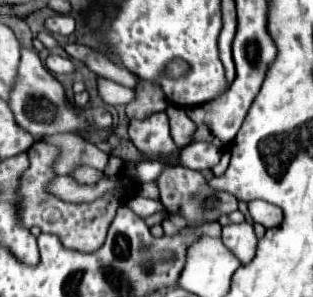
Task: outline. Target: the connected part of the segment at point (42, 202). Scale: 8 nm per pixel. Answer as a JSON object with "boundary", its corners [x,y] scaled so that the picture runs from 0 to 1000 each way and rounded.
{"boundary":[[[112,478],[86,505],[93,566],[73,579],[73,593],[61,606],[61,646],[54,646],[67,660],[54,680],[54,727],[67,727],[67,761],[73,768],[125,761],[131,781],[176,788],[208,835],[233,835],[233,842],[259,842],[259,848],[304,848],[335,808],[342,768],[387,687],[387,653],[355,646],[291,687],[214,687],[201,673],[150,653],[144,626],[169,599],[163,545],[176,539],[176,519],[182,519],[182,498],[163,485],[144,485],[144,478]]]}

